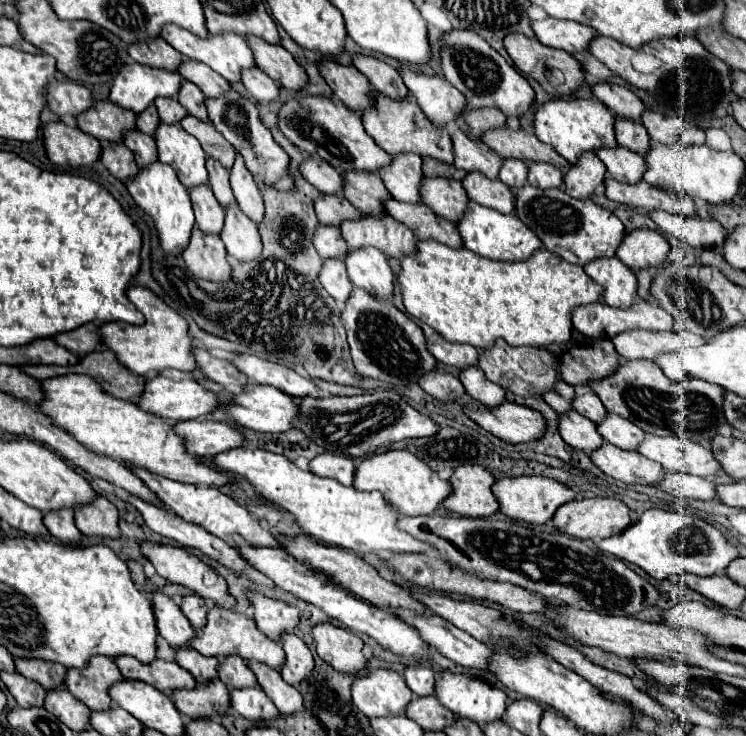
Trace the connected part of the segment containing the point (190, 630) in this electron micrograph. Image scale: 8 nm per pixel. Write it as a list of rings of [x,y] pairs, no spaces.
[[[152,591],[150,601],[152,601],[154,615],[156,615],[158,635],[164,637],[172,647],[182,647],[192,637],[196,637],[194,627],[188,623],[180,607],[168,595],[160,591]]]

